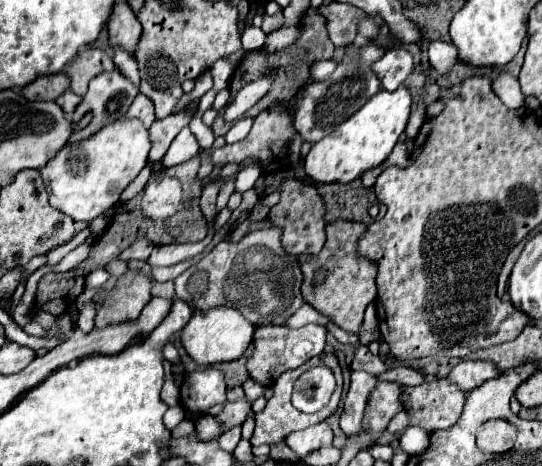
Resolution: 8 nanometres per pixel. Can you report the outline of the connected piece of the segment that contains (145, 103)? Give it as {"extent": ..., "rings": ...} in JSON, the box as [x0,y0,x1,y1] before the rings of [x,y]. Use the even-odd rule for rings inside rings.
{"extent":[127,93,153,121],"rings":[[[139,93],[135,97],[135,101],[131,103],[131,107],[127,111],[127,117],[137,117],[141,121],[151,121],[151,105],[153,105],[151,99],[145,97],[143,93]]]}

